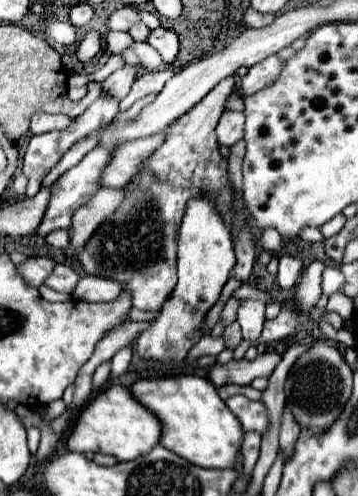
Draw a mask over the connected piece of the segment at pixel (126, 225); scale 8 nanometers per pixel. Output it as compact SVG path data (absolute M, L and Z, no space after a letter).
M226 77L220 81L198 105L194 105L188 113L180 117L180 121L174 121L168 127L166 141L160 145L142 165L142 171L132 177L128 183L128 193L122 205L116 209L114 215L110 215L90 237L90 241L80 249L78 259L86 271L86 275L96 275L96 277L106 277L114 279L122 285L126 293L132 297L132 305L140 311L160 311L164 301L170 297L174 285L176 285L176 241L178 241L178 229L182 223L182 215L186 209L186 203L196 197L198 193L204 191L214 191L218 193L218 209L222 211L222 217L232 229L234 223L234 213L232 213L232 189L228 181L228 163L222 159L218 151L218 141L214 127L224 111L228 95L234 91L234 77Z

